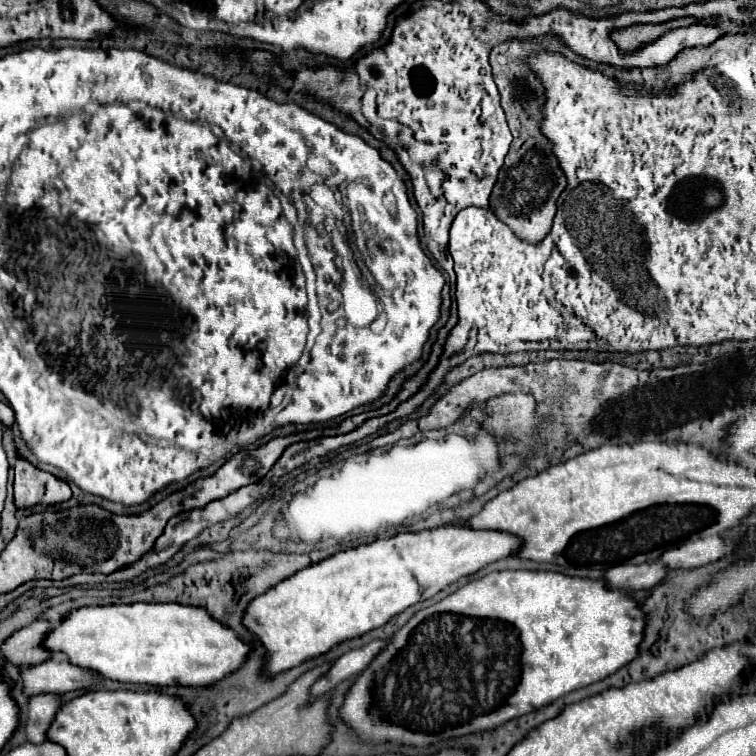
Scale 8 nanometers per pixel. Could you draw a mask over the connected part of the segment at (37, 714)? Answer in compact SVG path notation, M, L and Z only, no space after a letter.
M34 695L28 701L28 723L26 723L26 739L30 743L46 741L46 729L52 723L56 709L60 707L56 695Z

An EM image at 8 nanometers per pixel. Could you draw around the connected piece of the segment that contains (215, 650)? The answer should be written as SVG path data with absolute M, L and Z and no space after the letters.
M134 603L134 605L106 605L106 607L80 607L66 615L60 625L50 629L42 641L50 653L64 653L76 667L88 669L104 679L138 683L138 685L190 685L204 687L234 673L246 659L250 647L226 625L218 625L204 609L178 603Z

